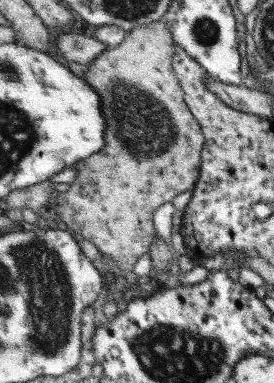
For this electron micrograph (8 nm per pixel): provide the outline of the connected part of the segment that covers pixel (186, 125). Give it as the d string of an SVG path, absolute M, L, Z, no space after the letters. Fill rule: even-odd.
M164 20L129 31L121 45L107 49L94 59L85 73L85 80L101 94L108 118L107 141L99 153L77 161L73 168L77 177L71 189L57 194L54 207L60 220L80 237L92 242L105 256L117 262L118 274L130 276L137 261L159 237L153 225L153 213L163 203L172 202L184 191L194 190L201 175L205 136L200 122L185 101L184 89L173 67L176 41Z

